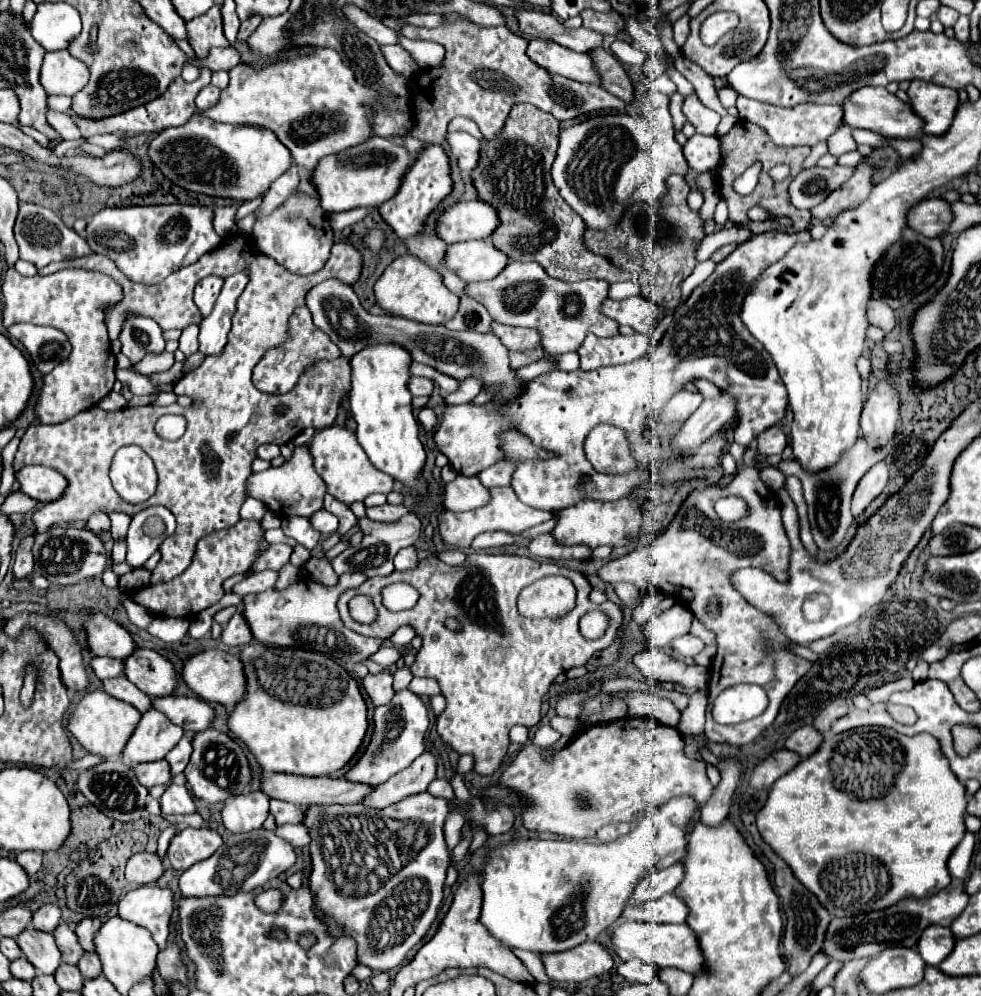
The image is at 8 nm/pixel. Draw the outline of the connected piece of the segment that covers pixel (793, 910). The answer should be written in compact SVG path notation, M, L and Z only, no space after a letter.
M775 868L775 884L777 884L777 896L779 896L779 904L785 912L787 918L787 926L785 926L785 934L783 934L783 948L785 948L785 958L789 960L789 972L793 976L801 974L811 958L821 950L823 944L823 936L825 936L825 928L831 920L831 914L827 912L827 908L823 908L817 900L817 896L813 896L791 872L791 868Z

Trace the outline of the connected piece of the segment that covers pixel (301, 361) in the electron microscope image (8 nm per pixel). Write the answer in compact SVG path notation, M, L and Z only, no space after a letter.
M303 306L303 308L297 308L289 318L289 338L281 346L265 352L265 356L253 368L253 384L261 392L283 394L295 386L295 382L305 372L305 368L309 368L311 364L315 364L319 360L335 360L339 356L341 356L339 348L331 342L331 338L325 332L321 332L313 324L311 312Z

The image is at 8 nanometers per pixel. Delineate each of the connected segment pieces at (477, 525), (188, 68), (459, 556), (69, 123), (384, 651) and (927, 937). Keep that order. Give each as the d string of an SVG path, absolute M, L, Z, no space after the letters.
M511 486L491 488L491 504L487 504L483 508L469 510L469 512L449 512L449 510L441 512L441 516L439 516L439 534L445 542L449 542L453 546L467 548L467 546L471 546L471 540L481 532L501 530L518 535L525 532L525 530L529 530L529 528L533 528L533 526L539 526L539 524L547 522L549 518L553 518L553 512L537 510L537 508L531 508L531 506L523 504L517 498L515 490Z
M175 38L175 44L179 46L179 48L183 48L183 52L187 54L187 62L183 64L183 70L181 70L181 78L185 80L185 82L193 82L195 78L197 78L197 74L199 74L199 70L195 68L195 64L193 64L193 50L191 50L191 46L185 42L185 40L177 40Z
M445 550L445 552L439 552L437 554L445 564L451 564L451 566L459 566L459 564L463 564L463 560L465 560L465 552L461 552L461 550Z
M49 110L47 112L47 122L59 134L59 139L49 140L49 148L51 150L54 150L61 142L65 142L65 140L79 140L81 138L79 128L73 124L75 120L69 114L61 114L61 112Z
M381 646L379 652L375 652L375 656L371 656L371 658L373 658L373 662L381 664L383 668L389 668L401 658L401 652L397 648L393 648L393 646Z
M931 926L923 932L923 936L917 942L917 952L929 966L941 964L947 954L953 950L955 938L951 936L951 930L945 926Z

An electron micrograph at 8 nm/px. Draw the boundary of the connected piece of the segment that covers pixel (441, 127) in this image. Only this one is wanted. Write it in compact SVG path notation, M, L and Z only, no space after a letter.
M445 14L445 22L437 28L407 26L403 34L411 40L433 40L447 48L445 60L439 66L427 68L411 80L411 110L415 128L411 136L427 144L443 144L447 124L455 116L465 116L477 122L485 138L491 138L503 128L509 108L517 102L531 102L539 110L553 114L557 120L569 120L581 114L609 108L625 108L625 102L609 94L597 84L581 84L559 74L551 74L525 54L527 40L513 34L509 28L483 28L459 14Z

